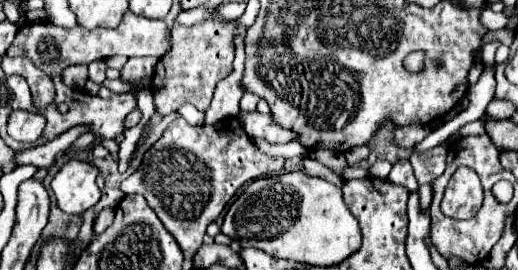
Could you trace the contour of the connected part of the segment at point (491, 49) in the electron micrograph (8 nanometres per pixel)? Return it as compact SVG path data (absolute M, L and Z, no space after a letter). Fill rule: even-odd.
M492 41L484 45L480 51L482 64L485 67L494 64L494 58L500 42Z

